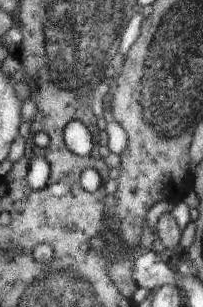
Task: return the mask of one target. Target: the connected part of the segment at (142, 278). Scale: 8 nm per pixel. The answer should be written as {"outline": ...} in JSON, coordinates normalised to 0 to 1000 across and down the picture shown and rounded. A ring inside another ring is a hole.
{"outline":[[[714,821],[675,834],[645,853],[640,899],[665,909],[675,932],[754,945],[783,932],[867,932],[872,889],[823,870],[823,860],[788,840],[788,824]]]}

